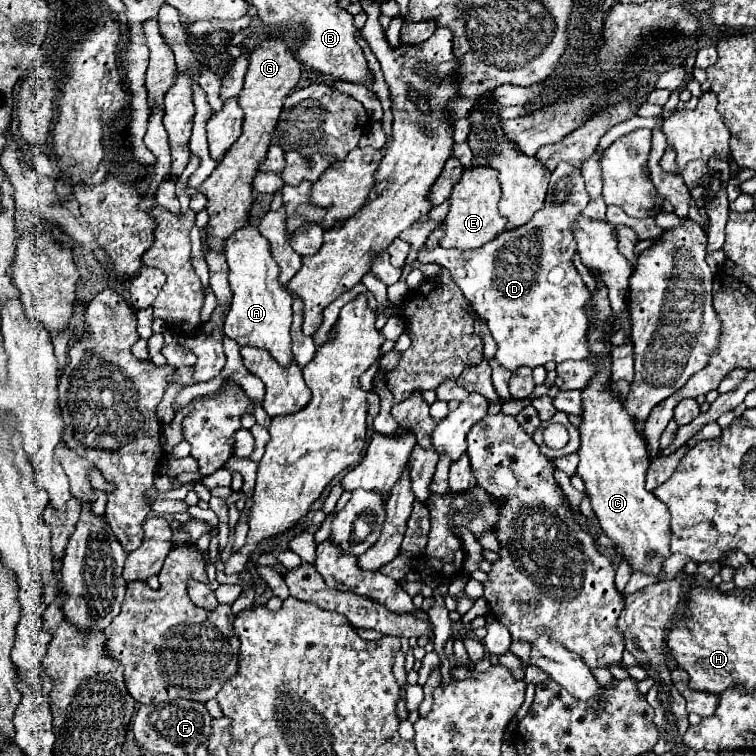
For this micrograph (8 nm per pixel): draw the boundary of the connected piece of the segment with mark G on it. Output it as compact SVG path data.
M281 39L261 41L253 49L253 53L249 57L249 69L245 75L245 85L239 93L239 105L245 111L243 133L231 145L231 149L225 153L225 157L217 165L217 169L199 187L199 191L209 199L209 203L207 203L209 245L217 251L221 251L221 247L225 245L225 239L235 229L241 229L249 219L249 207L253 203L251 181L257 173L259 161L263 161L263 157L267 155L271 135L273 135L275 123L277 123L281 107L283 107L283 99L297 85L299 77L301 77L301 65L295 59L293 49L289 45L285 45Z

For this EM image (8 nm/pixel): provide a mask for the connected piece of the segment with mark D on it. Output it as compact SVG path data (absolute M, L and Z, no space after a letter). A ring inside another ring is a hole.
M559 163L551 175L543 211L535 213L525 225L499 233L479 249L437 247L433 251L419 251L419 263L439 261L445 269L449 269L453 283L463 291L477 315L487 321L491 335L497 341L495 361L499 361L499 365L509 371L515 371L523 365L537 367L545 365L547 361L561 363L565 359L589 359L593 355L589 349L589 317L585 313L585 305L591 299L591 293L573 265L577 245L571 229L587 203L589 195L585 191L581 171L569 163Z

